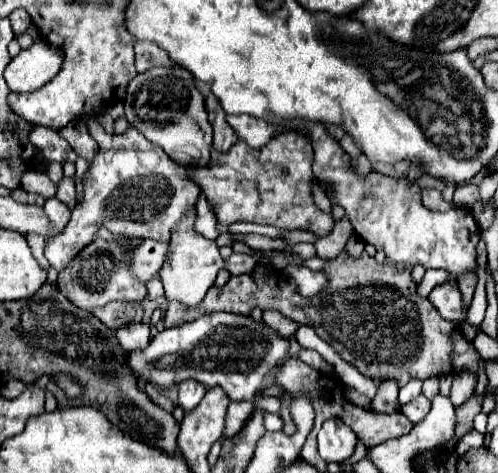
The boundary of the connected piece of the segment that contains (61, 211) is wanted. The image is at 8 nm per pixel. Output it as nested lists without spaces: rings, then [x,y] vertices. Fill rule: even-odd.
[[[49,198],[49,200],[45,202],[43,210],[45,210],[47,218],[49,218],[51,228],[53,228],[53,230],[59,230],[59,232],[67,226],[67,222],[69,222],[69,218],[71,218],[71,210],[69,210],[63,202],[59,202],[57,198]]]

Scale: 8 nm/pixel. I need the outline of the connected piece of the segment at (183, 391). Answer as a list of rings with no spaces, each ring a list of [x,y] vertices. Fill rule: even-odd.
[[[185,380],[183,384],[179,384],[179,406],[185,412],[191,412],[199,406],[205,392],[207,388],[203,388],[203,384],[195,384],[195,380]]]

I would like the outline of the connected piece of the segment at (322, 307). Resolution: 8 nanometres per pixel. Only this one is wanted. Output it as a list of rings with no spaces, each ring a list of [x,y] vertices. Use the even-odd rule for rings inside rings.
[[[345,250],[331,260],[331,264],[325,268],[329,276],[329,286],[319,292],[313,298],[303,298],[295,292],[291,284],[283,278],[281,272],[271,272],[267,276],[267,282],[263,286],[257,286],[251,278],[251,274],[231,276],[229,282],[223,288],[211,288],[205,296],[205,300],[195,308],[183,308],[181,304],[169,304],[165,314],[165,328],[171,324],[183,324],[187,320],[195,320],[207,312],[239,312],[249,314],[253,306],[261,306],[261,310],[273,308],[279,310],[283,316],[295,320],[297,324],[315,326],[315,332],[319,338],[323,338],[327,344],[333,346],[333,350],[349,364],[353,364],[363,376],[375,378],[375,380],[395,380],[399,388],[403,388],[409,380],[419,378],[431,378],[431,376],[445,376],[445,374],[459,374],[459,372],[471,372],[477,376],[481,356],[475,350],[475,346],[465,338],[459,324],[451,324],[439,316],[435,306],[417,294],[417,282],[411,278],[411,272],[405,268],[395,268],[389,264],[377,264],[375,258],[363,254],[359,260],[351,260]]]

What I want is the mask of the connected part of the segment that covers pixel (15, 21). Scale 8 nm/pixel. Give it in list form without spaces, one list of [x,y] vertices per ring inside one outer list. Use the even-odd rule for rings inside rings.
[[[17,8],[17,10],[13,10],[13,12],[9,14],[9,20],[11,20],[11,26],[13,26],[13,32],[15,32],[15,36],[23,34],[23,32],[27,30],[27,26],[31,24],[31,18],[27,16],[27,10],[23,10],[23,8]]]

